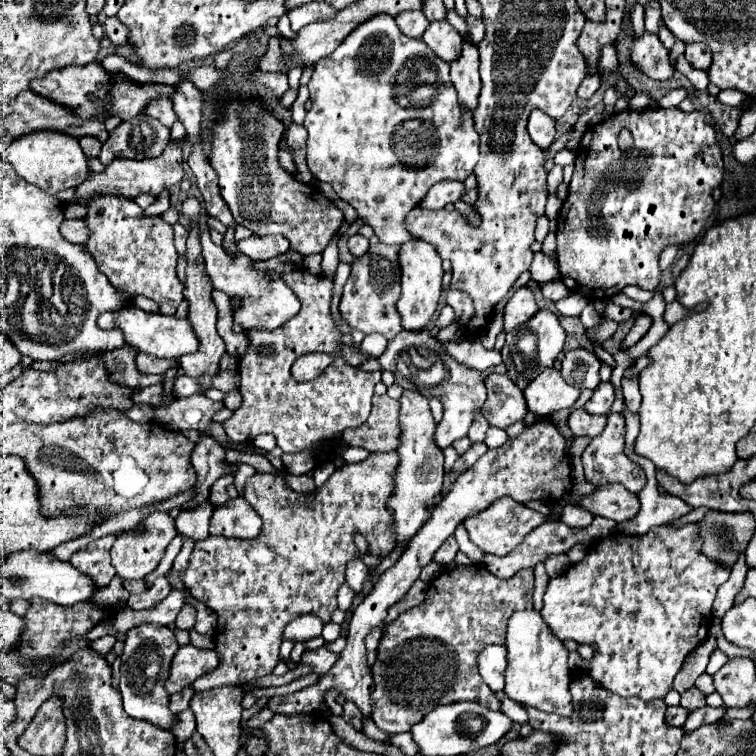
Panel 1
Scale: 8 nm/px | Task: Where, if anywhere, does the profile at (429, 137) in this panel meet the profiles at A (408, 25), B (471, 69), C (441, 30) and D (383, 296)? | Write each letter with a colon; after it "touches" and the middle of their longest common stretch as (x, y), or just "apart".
A: touches (404, 33)
B: touches (456, 91)
C: touches (432, 52)
D: touches (390, 244)

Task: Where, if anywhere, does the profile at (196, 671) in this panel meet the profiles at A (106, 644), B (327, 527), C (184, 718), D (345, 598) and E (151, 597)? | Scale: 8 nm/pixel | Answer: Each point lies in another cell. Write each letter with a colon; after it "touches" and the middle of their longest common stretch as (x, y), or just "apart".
A: apart
B: touches (211, 670)
C: apart
D: apart
E: apart

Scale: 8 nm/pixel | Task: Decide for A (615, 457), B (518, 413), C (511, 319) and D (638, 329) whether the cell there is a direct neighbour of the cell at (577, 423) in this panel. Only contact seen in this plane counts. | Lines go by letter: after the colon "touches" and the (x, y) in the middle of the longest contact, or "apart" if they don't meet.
A: touches (603, 428)
B: apart
C: apart
D: apart

